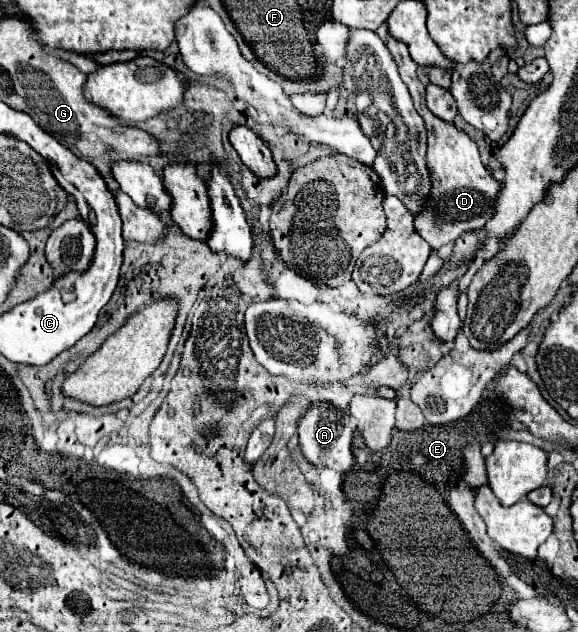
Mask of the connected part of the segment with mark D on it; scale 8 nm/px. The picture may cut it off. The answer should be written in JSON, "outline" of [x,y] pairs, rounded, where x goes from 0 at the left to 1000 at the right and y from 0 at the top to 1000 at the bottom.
{"outline":[[[668,55],[668,71],[689,100],[689,116],[696,128],[706,134],[709,150],[716,157],[720,176],[730,182],[737,207],[740,207],[740,271],[747,286],[747,312],[740,312],[740,324],[716,343],[716,359],[734,375],[747,394],[761,394],[772,384],[782,384],[806,366],[830,366],[841,350],[851,343],[851,331],[858,321],[858,309],[865,302],[865,290],[851,283],[848,271],[834,261],[824,226],[782,195],[772,195],[747,182],[737,169],[737,138],[723,128],[720,109],[723,103],[706,87],[706,78],[696,68],[685,68],[675,55]]]}

